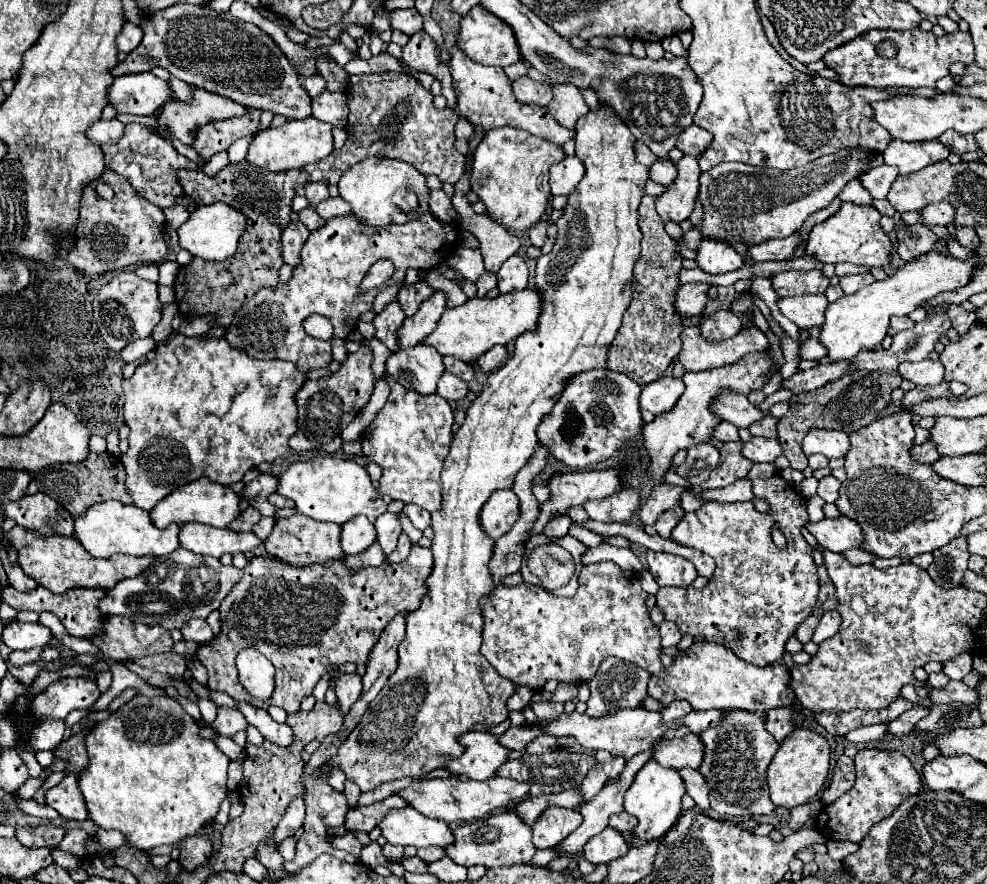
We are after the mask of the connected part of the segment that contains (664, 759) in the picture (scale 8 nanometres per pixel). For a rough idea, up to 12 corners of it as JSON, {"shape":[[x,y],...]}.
{"shape":[[696,734],[658,740],[654,760],[698,770],[706,746]]}

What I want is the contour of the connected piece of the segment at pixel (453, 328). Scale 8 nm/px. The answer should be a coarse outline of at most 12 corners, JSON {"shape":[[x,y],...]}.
{"shape":[[536,286],[448,308],[426,344],[474,362],[538,326]]}

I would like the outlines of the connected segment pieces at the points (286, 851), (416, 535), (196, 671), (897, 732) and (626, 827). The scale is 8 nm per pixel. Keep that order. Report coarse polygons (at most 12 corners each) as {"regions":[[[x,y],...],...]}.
{"regions":[[[296,838],[282,840],[278,852],[286,862],[294,858]],[[401,511],[398,514],[403,532],[412,543],[423,536],[409,518]],[[196,656],[187,657],[193,678],[201,685],[207,685],[207,670]],[[912,708],[888,724],[894,736],[906,736],[928,708]],[[628,812],[610,818],[610,826],[626,832],[634,832],[638,818]]]}

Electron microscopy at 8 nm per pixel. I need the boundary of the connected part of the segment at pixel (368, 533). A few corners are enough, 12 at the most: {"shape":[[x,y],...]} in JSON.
{"shape":[[366,516],[342,524],[344,554],[360,554],[376,542]]}

